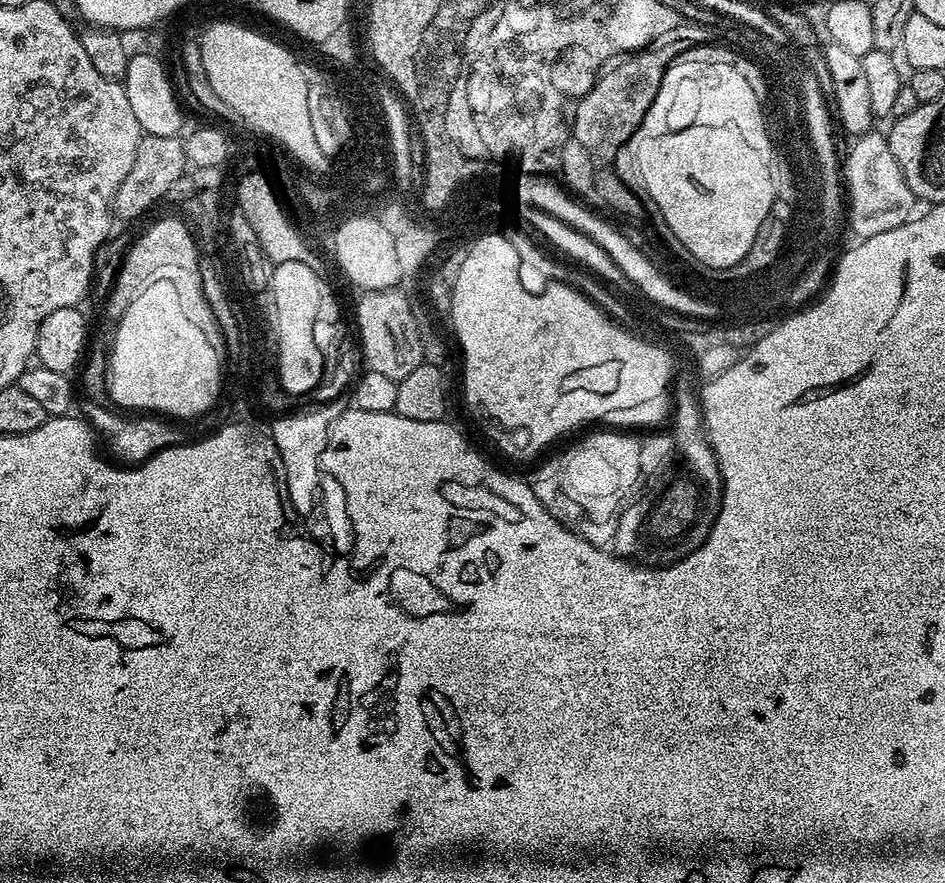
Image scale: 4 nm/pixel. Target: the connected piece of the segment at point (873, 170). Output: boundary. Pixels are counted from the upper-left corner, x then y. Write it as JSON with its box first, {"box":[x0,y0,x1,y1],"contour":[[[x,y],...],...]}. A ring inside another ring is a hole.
{"box":[842,130,918,238],"contour":[[[869,130],[851,141],[852,149],[842,160],[842,184],[846,189],[846,216],[856,238],[882,234],[894,230],[913,219],[918,207],[916,195],[906,186],[906,178],[888,149],[883,131]]]}

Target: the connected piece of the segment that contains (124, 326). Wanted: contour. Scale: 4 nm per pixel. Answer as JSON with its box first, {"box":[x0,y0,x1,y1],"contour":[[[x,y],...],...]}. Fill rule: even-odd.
{"box":[108,280,212,417],"contour":[[[156,280],[154,286],[146,286],[134,302],[119,317],[116,341],[110,344],[108,361],[108,394],[116,406],[125,404],[128,408],[149,408],[152,414],[203,417],[206,406],[210,405],[212,392],[208,389],[208,348],[212,340],[190,322],[182,306],[180,289],[169,280]]]}

